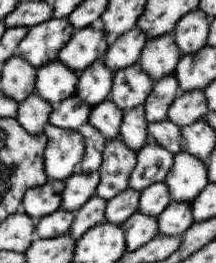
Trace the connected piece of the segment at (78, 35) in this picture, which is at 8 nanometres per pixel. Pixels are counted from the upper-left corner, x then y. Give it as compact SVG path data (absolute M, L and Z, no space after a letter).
M88 26L73 32L69 41L57 52L56 59L67 69L71 68L80 74L95 59L103 59L107 46L102 31L95 31Z

